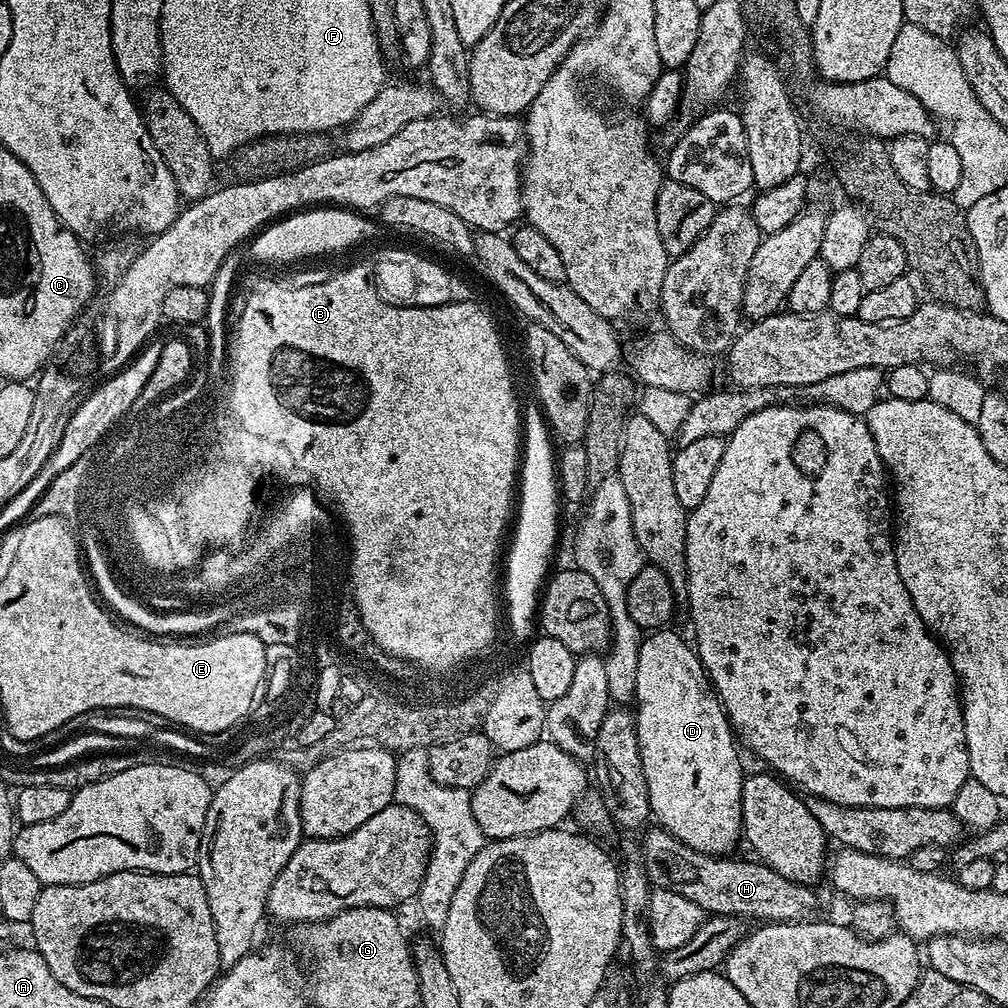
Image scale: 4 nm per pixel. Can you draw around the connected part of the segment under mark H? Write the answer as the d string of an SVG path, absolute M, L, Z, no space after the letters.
M659 826L650 828L643 833L642 851L648 880L655 887L669 888L674 890L674 894L682 894L682 898L690 898L690 902L698 902L698 906L702 906L704 913L713 916L749 916L756 920L752 922L769 924L799 924L817 919L820 900L816 897L815 887L790 882L790 878L782 878L782 874L754 860L707 856L675 840Z

